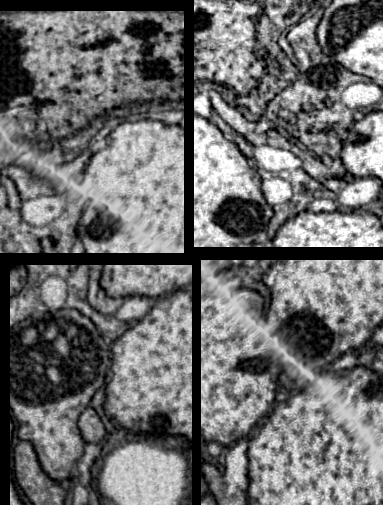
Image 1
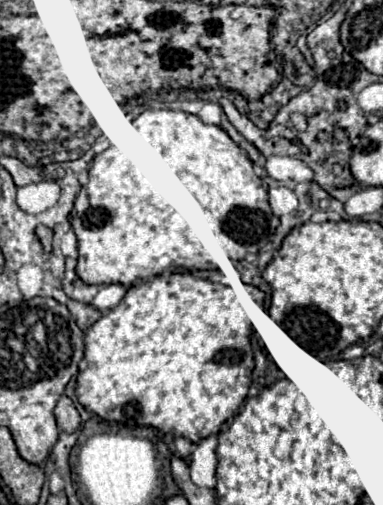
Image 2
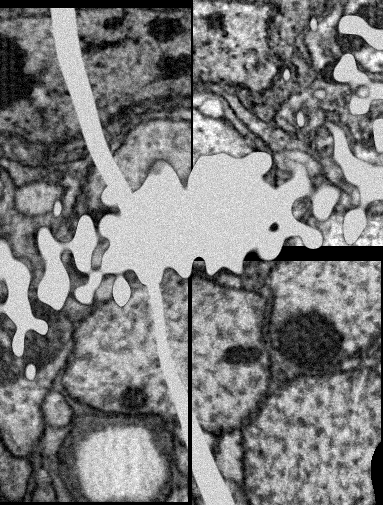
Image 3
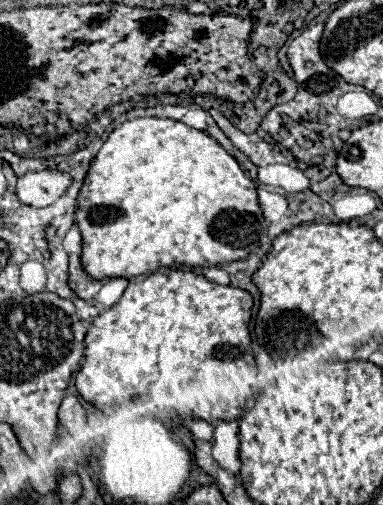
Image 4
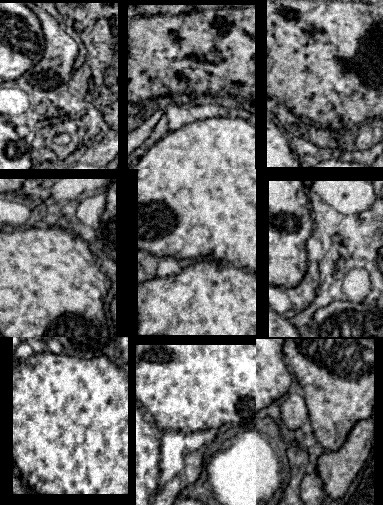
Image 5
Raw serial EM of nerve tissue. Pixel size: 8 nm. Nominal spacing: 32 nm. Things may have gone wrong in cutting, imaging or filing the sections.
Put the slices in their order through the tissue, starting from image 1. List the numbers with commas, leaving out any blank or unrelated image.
1, 2, 3, 4, 5

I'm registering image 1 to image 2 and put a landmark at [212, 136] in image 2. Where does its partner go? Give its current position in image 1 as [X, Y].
[202, 128]

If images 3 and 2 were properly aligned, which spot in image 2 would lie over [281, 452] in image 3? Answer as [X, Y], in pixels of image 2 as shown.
[253, 459]

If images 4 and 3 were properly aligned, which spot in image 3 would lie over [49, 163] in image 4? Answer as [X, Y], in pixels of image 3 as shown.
[47, 169]

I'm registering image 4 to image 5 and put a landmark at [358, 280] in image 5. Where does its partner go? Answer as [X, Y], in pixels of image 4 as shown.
[30, 272]

